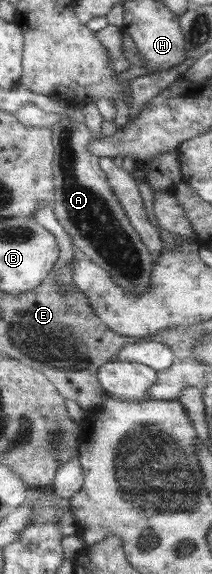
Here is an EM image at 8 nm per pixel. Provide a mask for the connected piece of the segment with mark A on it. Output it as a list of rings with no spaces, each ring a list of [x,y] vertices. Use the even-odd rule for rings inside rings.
[[[62,120],[52,129],[54,158],[52,176],[54,177],[54,214],[63,229],[69,234],[74,247],[83,251],[89,260],[102,267],[119,287],[128,292],[143,293],[150,286],[152,267],[151,255],[143,243],[141,236],[130,224],[120,201],[113,195],[109,187],[106,173],[100,168],[100,157],[93,155],[86,145],[93,139],[91,130],[84,123]]]

